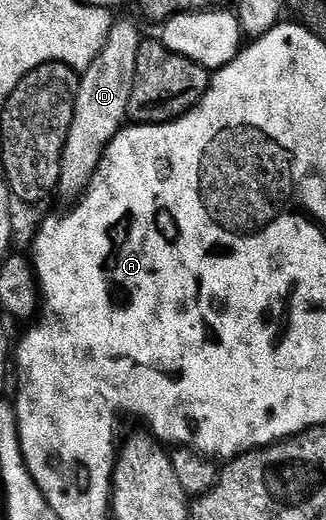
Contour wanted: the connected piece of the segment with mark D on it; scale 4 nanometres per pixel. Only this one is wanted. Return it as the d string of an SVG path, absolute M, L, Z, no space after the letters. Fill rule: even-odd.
M114 21L101 51L80 75L81 83L75 86L71 128L67 132L61 157L60 193L77 196L84 191L105 154L105 147L126 125L129 97L135 80L135 64L142 41L143 35L137 31L135 23Z

